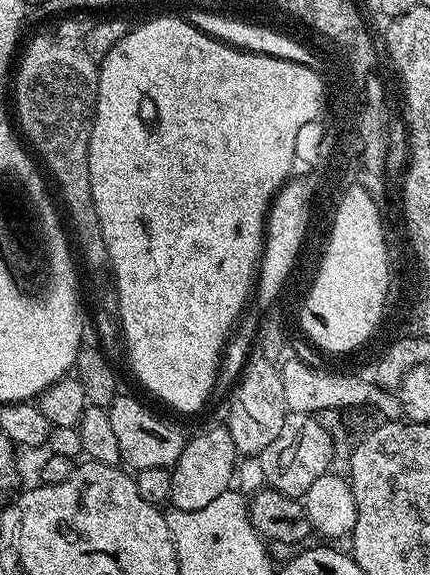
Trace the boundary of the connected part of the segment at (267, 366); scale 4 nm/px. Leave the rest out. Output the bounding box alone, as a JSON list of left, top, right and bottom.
[224,356,288,455]

